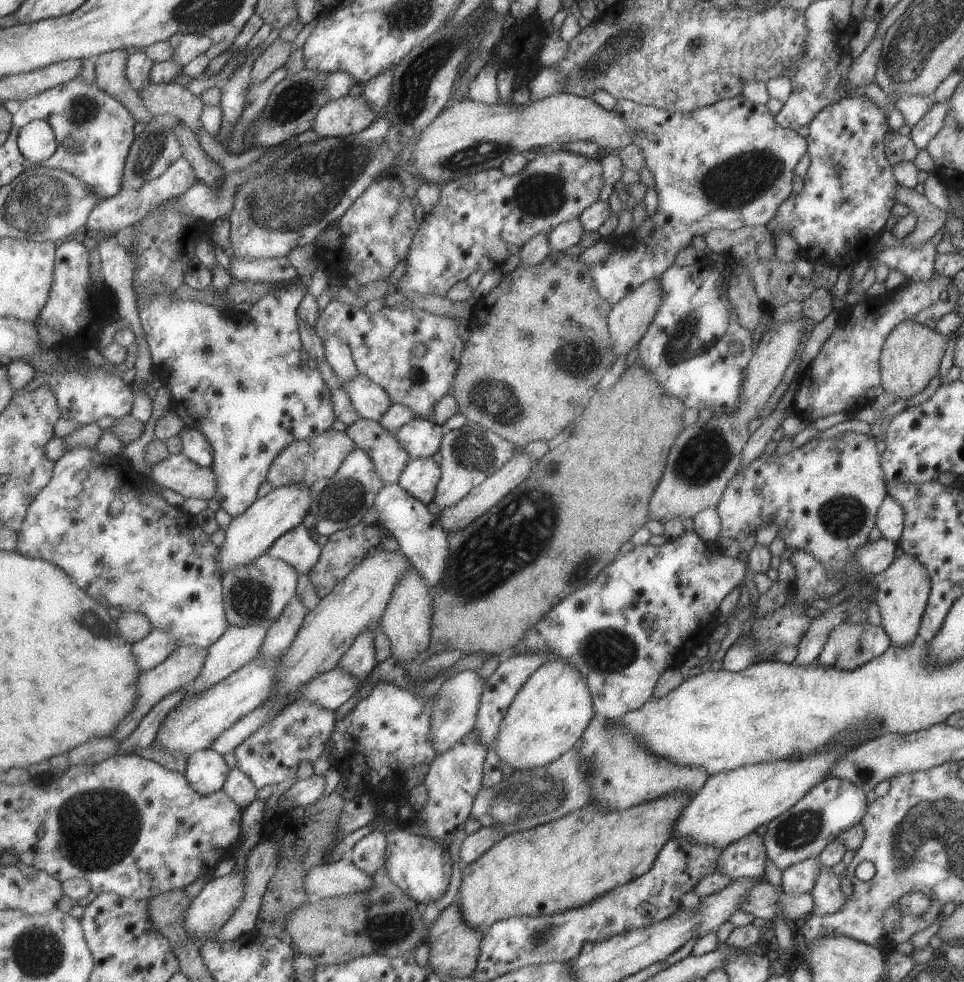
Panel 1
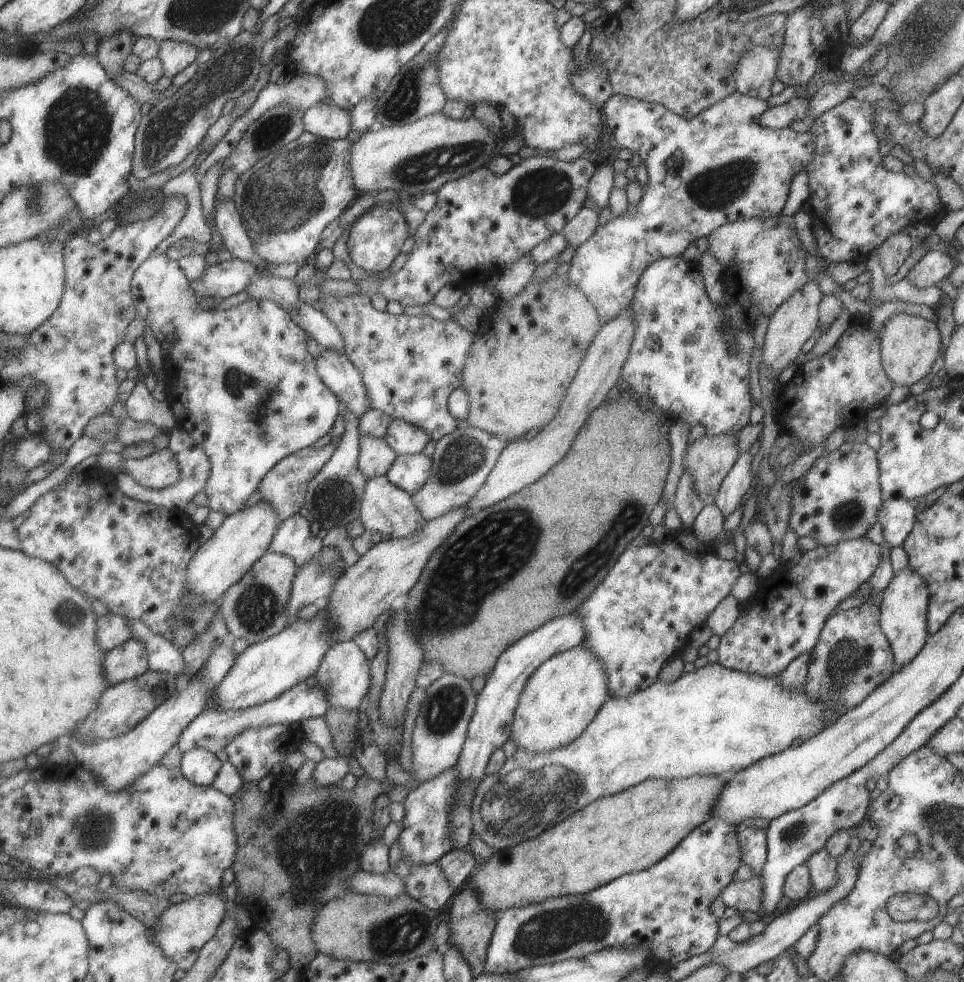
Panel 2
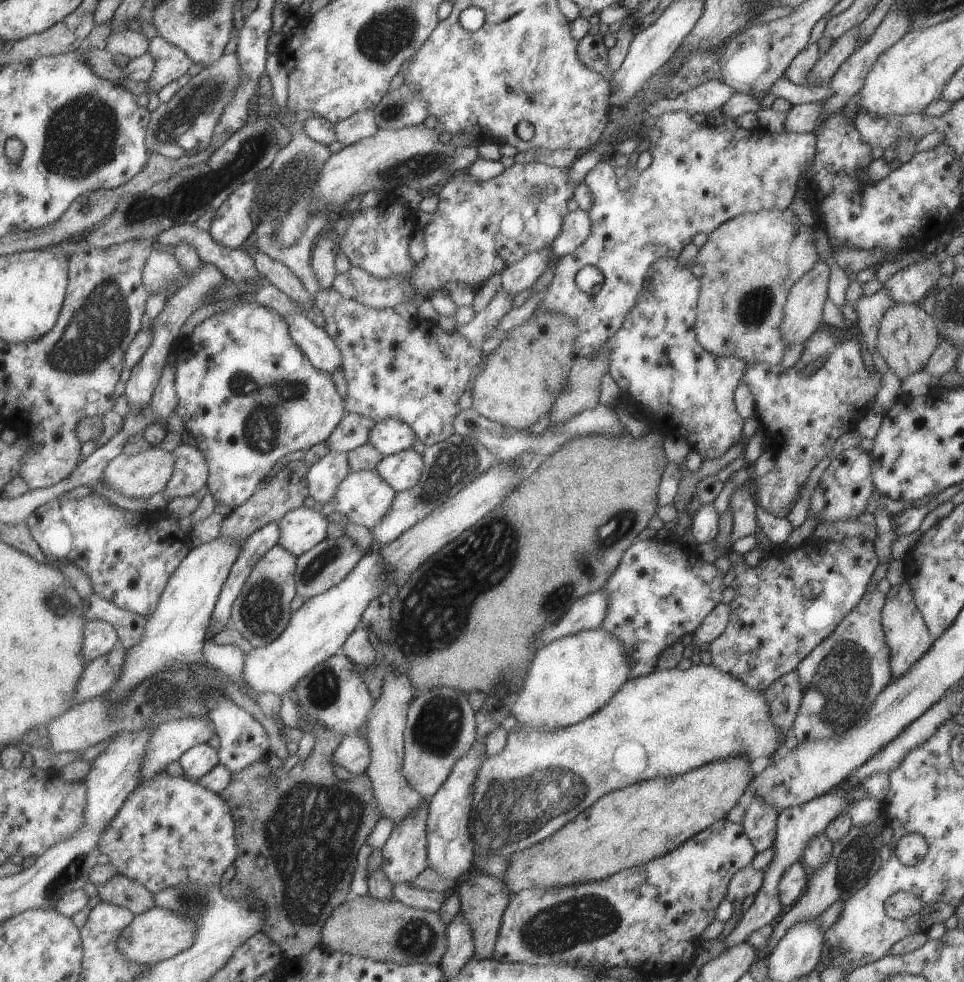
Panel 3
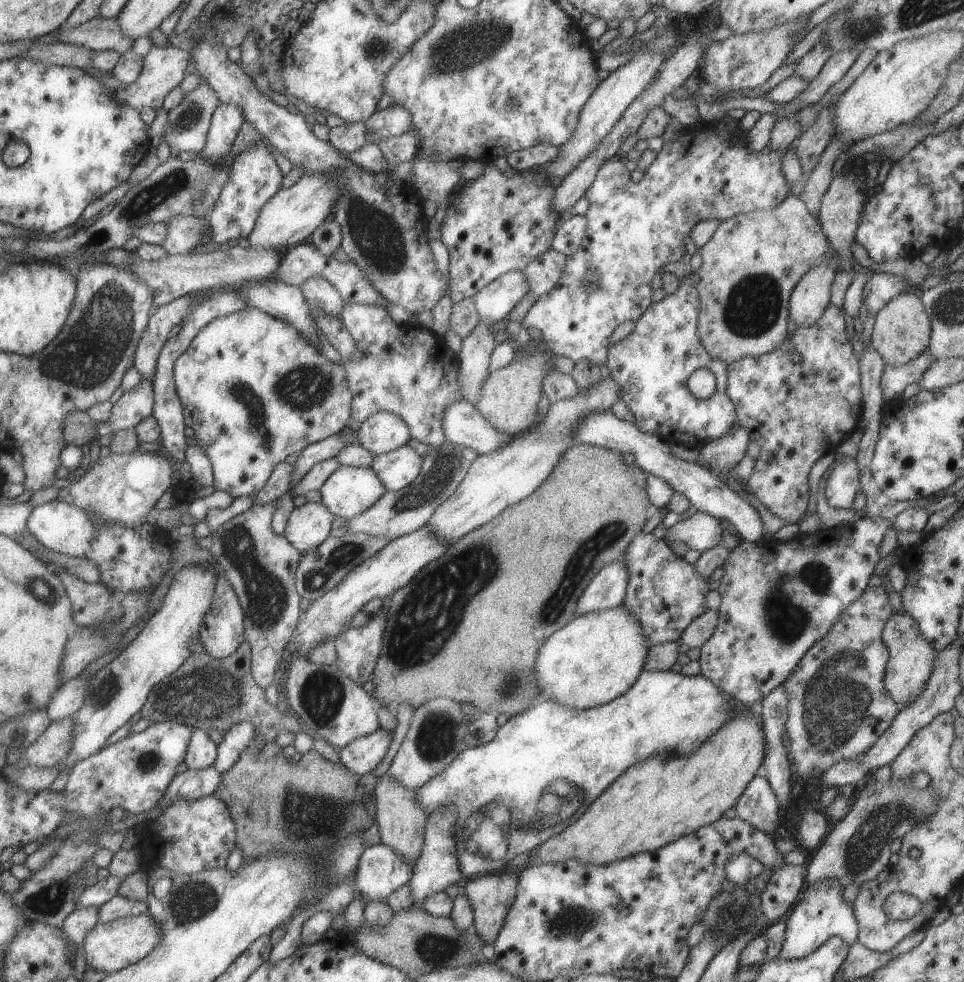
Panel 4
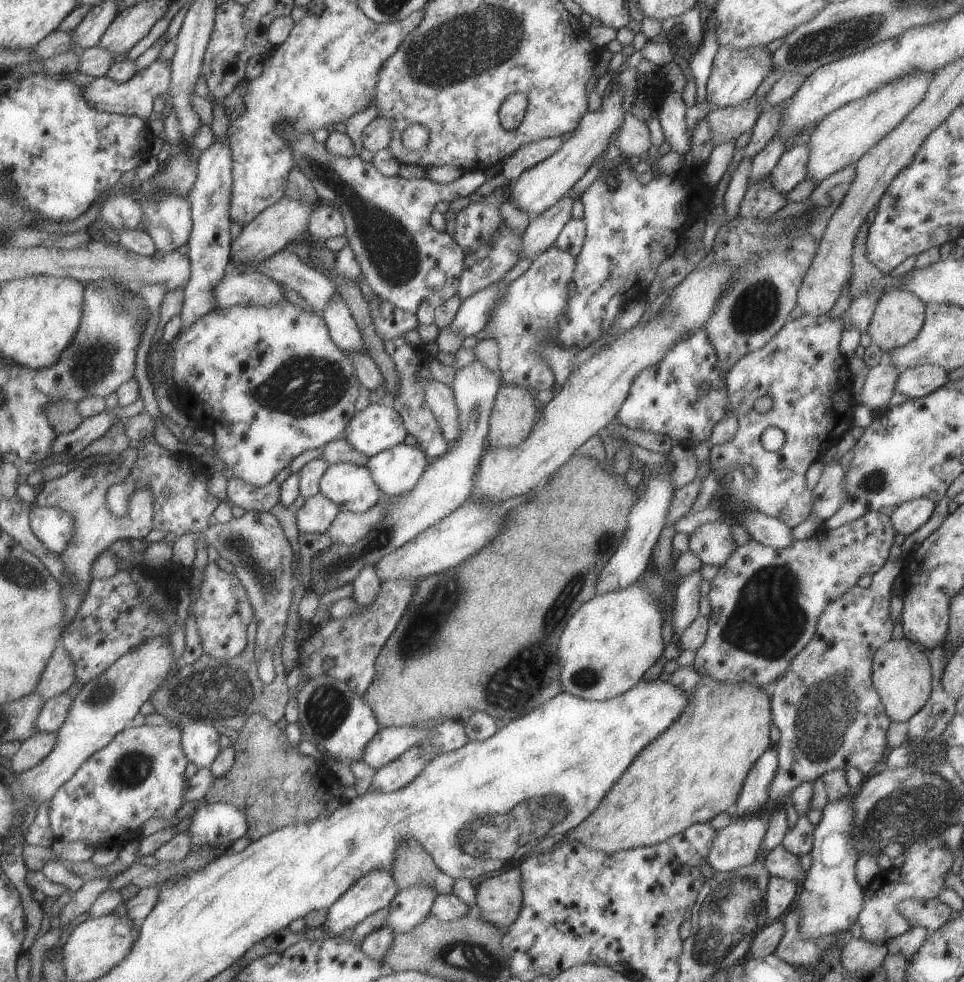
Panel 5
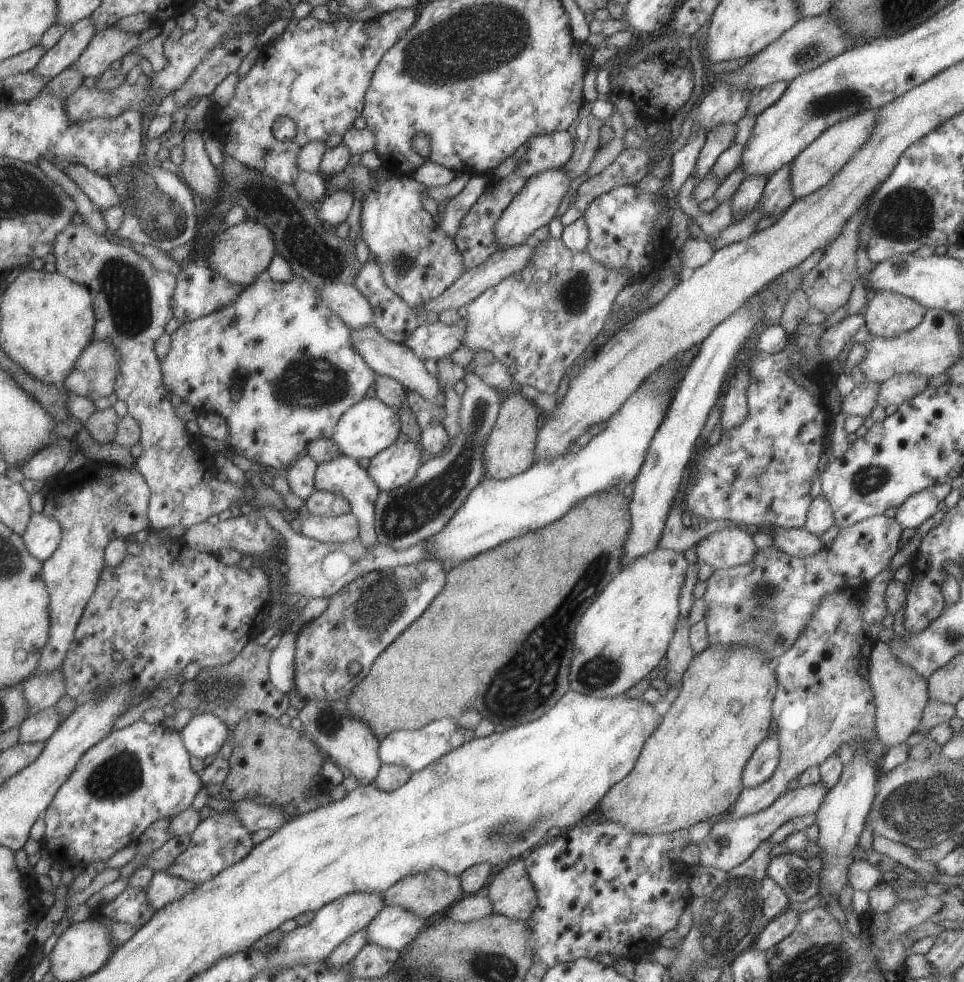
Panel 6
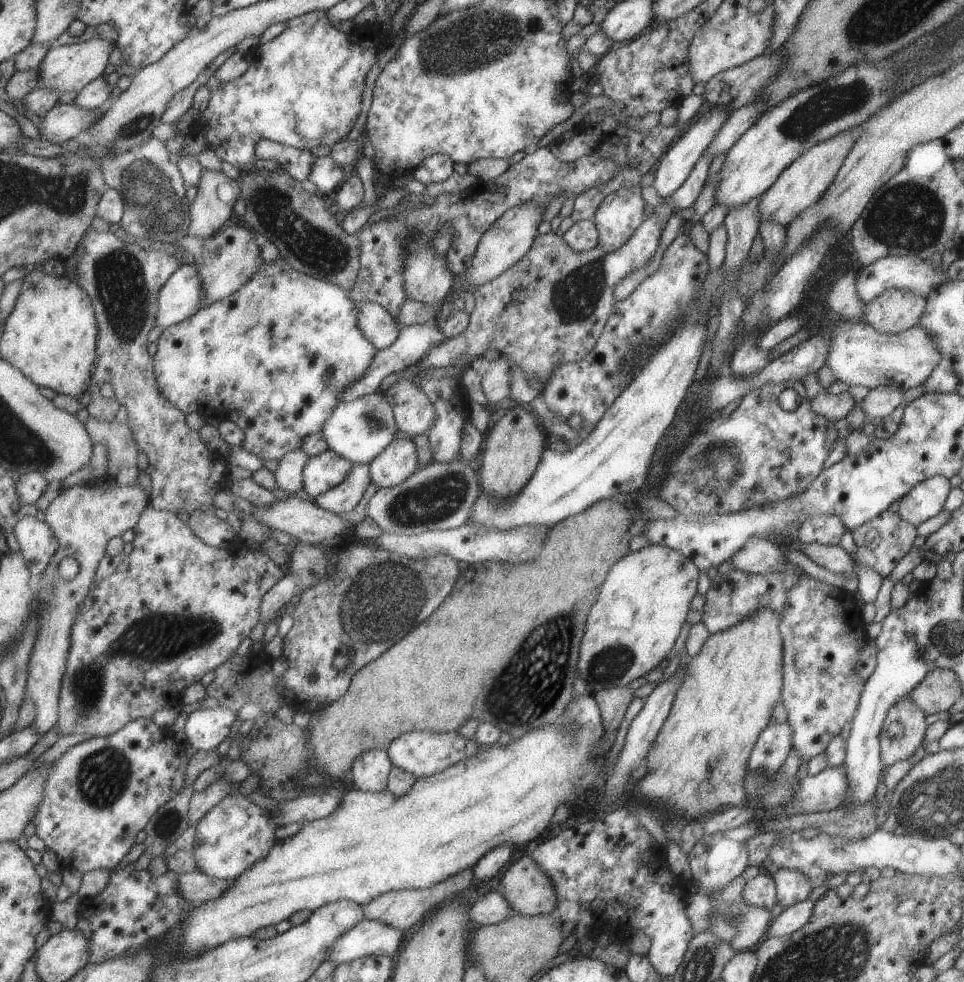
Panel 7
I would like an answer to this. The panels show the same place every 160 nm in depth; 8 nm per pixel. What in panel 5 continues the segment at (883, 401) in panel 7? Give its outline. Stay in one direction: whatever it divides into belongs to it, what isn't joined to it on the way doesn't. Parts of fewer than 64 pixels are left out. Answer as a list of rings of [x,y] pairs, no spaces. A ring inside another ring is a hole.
[[[923,365],[901,372],[895,380],[894,392],[907,399],[923,397],[947,381],[948,372],[937,366]]]

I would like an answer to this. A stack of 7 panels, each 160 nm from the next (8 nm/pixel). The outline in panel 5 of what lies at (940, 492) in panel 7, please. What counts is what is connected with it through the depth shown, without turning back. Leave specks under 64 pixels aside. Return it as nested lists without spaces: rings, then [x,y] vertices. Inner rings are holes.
[[[924,497],[899,504],[889,514],[893,530],[907,537],[929,519],[934,508],[935,503]]]

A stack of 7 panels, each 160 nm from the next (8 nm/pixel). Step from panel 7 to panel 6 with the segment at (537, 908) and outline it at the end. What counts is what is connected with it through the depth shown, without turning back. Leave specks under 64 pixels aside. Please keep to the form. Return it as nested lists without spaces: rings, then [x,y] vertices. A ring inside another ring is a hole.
[[[520,857],[509,861],[489,880],[486,898],[491,902],[493,913],[511,920],[529,919],[537,904],[535,888],[525,872],[525,862]]]

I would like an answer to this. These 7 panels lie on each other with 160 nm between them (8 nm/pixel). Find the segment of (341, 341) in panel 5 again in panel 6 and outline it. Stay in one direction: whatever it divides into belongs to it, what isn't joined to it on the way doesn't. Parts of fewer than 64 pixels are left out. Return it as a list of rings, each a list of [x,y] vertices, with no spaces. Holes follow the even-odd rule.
[[[372,325],[351,330],[351,332],[349,332],[349,342],[351,342],[353,348],[363,356],[363,360],[367,362],[367,366],[369,366],[375,374],[397,380],[406,391],[417,392],[423,400],[431,402],[433,406],[443,406],[443,392],[438,384],[438,380],[425,370],[423,362],[421,362],[411,350],[407,350],[407,348],[401,344],[386,340]]]

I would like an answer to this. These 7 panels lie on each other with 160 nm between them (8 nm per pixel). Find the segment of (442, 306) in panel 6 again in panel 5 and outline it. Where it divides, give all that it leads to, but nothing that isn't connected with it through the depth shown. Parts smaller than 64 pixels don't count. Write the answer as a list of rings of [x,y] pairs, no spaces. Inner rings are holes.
[[[571,189],[567,190],[557,203],[549,206],[543,214],[537,214],[530,219],[521,236],[519,260],[534,259],[557,240],[563,226],[572,218],[570,213],[573,202],[573,192]]]

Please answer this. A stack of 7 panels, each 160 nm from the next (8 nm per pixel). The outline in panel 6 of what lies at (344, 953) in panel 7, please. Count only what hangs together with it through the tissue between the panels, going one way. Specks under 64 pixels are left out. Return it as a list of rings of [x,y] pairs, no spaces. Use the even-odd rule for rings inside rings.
[[[385,906],[365,926],[367,942],[385,950],[403,952],[422,930],[423,918],[403,910],[401,906]]]

